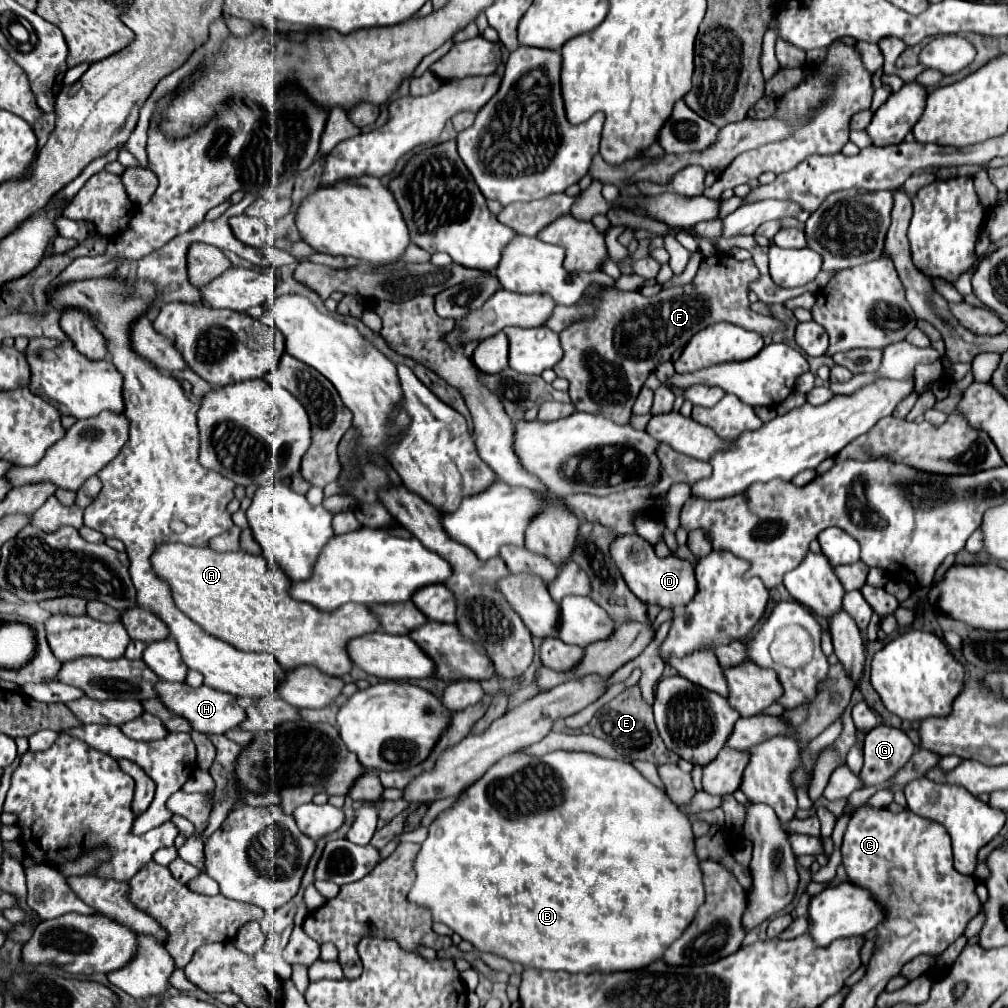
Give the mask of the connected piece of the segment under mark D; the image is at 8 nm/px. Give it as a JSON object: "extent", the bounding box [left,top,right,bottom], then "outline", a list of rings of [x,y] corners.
{"extent":[612,535,698,609],"outline":[[[620,535],[612,543],[612,559],[616,561],[630,591],[648,605],[658,605],[662,609],[686,607],[698,593],[694,567],[686,559],[680,559],[676,555],[668,555],[660,559],[654,553],[654,547],[638,535]]]}

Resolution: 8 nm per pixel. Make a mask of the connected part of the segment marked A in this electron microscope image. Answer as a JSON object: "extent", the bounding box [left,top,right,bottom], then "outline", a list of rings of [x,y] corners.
{"extent":[152,543,380,677],"outline":[[[164,543],[156,547],[152,555],[152,567],[154,571],[170,581],[172,597],[176,607],[188,615],[192,621],[196,621],[206,633],[224,639],[230,645],[236,645],[240,651],[250,653],[270,653],[278,659],[284,671],[296,667],[296,665],[314,665],[322,673],[342,677],[352,671],[354,663],[348,655],[348,641],[354,637],[362,637],[368,633],[374,633],[380,629],[380,621],[366,605],[348,603],[332,613],[318,611],[316,607],[296,601],[290,597],[292,581],[280,567],[270,567],[264,557],[250,555],[246,551],[234,551],[234,553],[218,553],[208,547],[190,547],[182,543]]]}

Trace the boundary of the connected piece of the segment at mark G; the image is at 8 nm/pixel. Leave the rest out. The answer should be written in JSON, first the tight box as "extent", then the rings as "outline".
{"extent":[860,725,916,787],"outline":[[[892,725],[874,727],[864,739],[864,767],[860,771],[860,781],[864,787],[884,783],[904,767],[906,761],[916,751],[916,745],[908,735]]]}

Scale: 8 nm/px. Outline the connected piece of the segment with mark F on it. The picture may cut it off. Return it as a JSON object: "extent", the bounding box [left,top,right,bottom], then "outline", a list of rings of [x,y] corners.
{"extent":[554,253,786,423],"outline":[[[716,253],[712,257],[706,257],[700,263],[700,269],[692,283],[684,287],[662,289],[658,295],[652,295],[652,297],[644,297],[640,291],[622,291],[618,287],[602,287],[592,299],[592,305],[596,305],[594,317],[576,321],[560,333],[564,357],[554,367],[554,373],[570,381],[568,393],[578,411],[602,413],[604,417],[616,423],[628,423],[634,399],[640,387],[644,385],[644,381],[648,379],[648,373],[652,373],[660,363],[668,361],[674,351],[686,347],[686,343],[708,325],[726,321],[726,323],[734,323],[738,327],[756,331],[760,335],[786,331],[784,321],[778,321],[774,317],[764,317],[750,309],[750,299],[748,299],[750,283],[758,279],[760,279],[760,273],[754,261],[736,261],[730,253]]]}

